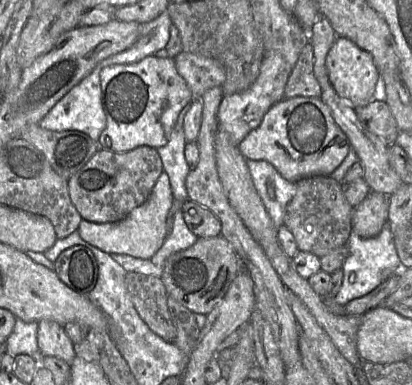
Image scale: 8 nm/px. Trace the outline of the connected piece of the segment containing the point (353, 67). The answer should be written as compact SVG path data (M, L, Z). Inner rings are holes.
M337 36L326 56L329 80L336 93L352 107L364 106L377 98L381 85L381 73L373 56L352 40Z

